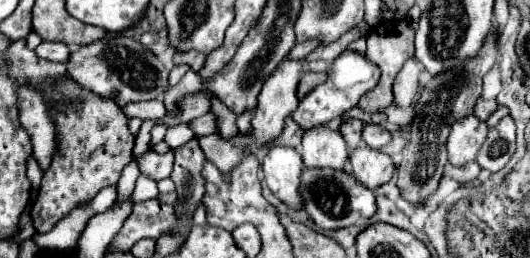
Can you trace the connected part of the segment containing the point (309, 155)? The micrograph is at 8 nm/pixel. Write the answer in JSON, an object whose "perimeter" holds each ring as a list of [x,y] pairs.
{"perimeter":[[[316,126],[304,132],[302,160],[306,168],[334,168],[344,170],[348,162],[348,148],[338,130]]]}

